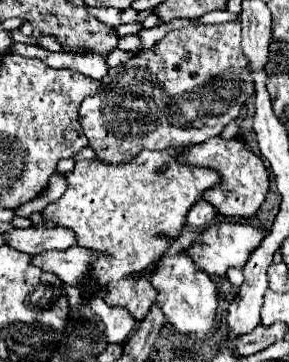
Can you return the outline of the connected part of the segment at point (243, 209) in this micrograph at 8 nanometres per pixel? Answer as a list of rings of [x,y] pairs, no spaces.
[[[213,137],[209,141],[203,141],[199,145],[193,145],[189,149],[185,149],[181,153],[181,159],[177,159],[179,163],[187,163],[187,165],[201,165],[201,167],[209,167],[213,171],[217,171],[221,175],[221,181],[207,189],[203,193],[203,199],[207,203],[211,203],[217,213],[225,215],[225,217],[251,217],[255,215],[255,211],[261,207],[261,203],[265,201],[265,195],[269,191],[269,173],[263,165],[263,161],[249,151],[247,143],[241,139],[223,139],[223,137]]]

